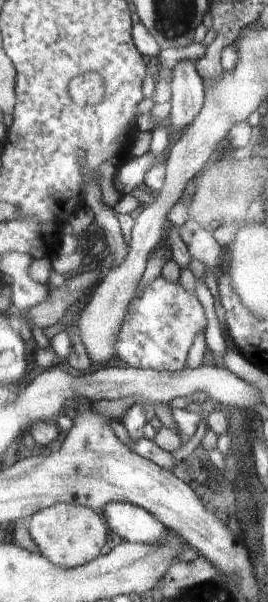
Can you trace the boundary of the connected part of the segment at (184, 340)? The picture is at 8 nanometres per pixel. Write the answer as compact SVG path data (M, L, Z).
M160 275L145 287L138 288L116 342L116 362L122 360L132 368L160 372L185 370L196 336L206 332L207 320L204 306L194 289Z

